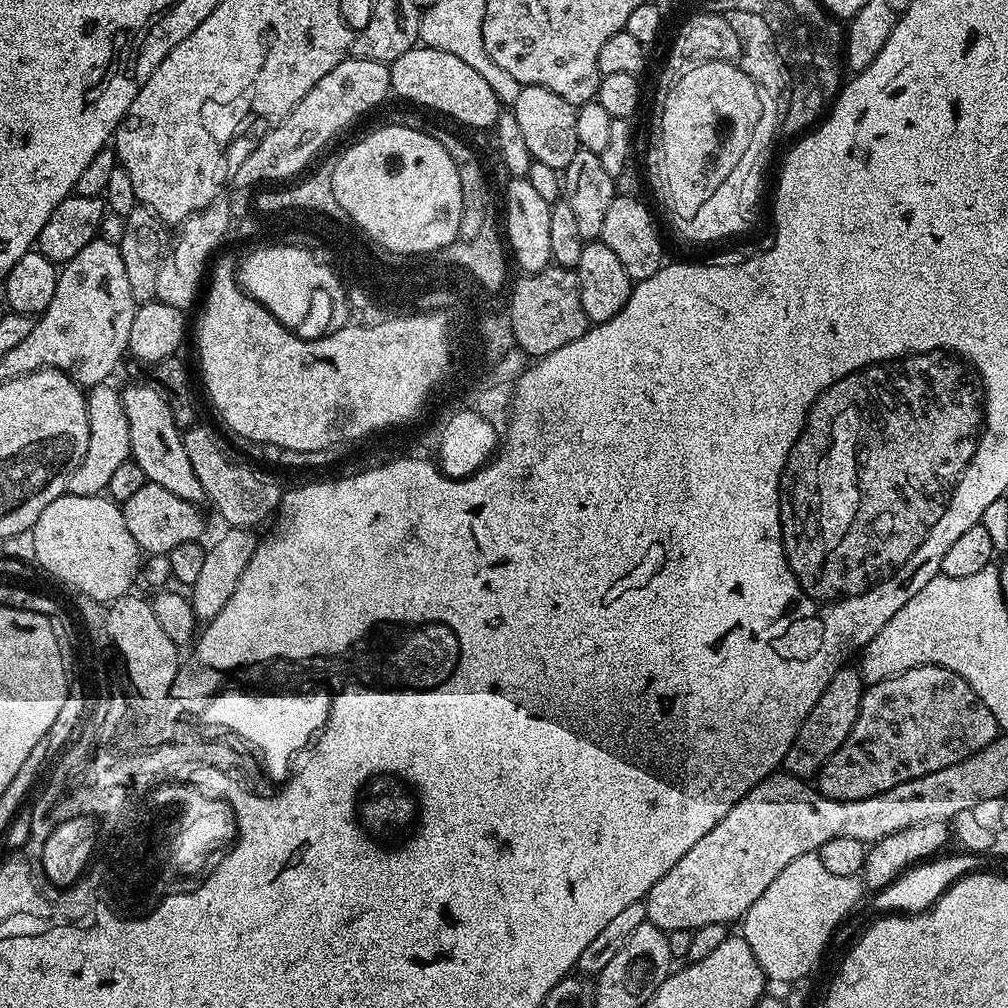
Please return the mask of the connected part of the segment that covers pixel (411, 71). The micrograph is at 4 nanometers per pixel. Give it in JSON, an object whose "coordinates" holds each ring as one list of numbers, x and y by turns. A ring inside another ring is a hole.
{"coordinates":[[417,46,406,50,402,58,395,60,389,67,391,91,412,104,421,104,424,108,433,108,468,128,491,129,499,118,502,105,495,96,489,83,481,74,465,62,446,54,446,50,434,50]]}

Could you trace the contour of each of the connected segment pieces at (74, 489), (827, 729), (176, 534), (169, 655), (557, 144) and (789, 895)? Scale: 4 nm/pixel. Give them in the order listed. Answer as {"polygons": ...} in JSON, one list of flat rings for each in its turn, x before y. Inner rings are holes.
{"polygons":[[[112,382,93,384,86,392,86,414,90,418,90,442,86,442,86,454,82,462,74,466,74,474,68,479,67,495,98,496,107,493,110,478,118,471,122,462,130,459,130,422,122,406,121,389,115,388]],[[845,666,836,671,834,678,830,678,830,686,826,686,826,690,822,690,822,698,818,698,818,702,814,702,814,710,810,710,810,714,806,714,790,750,786,750,786,758,782,765,783,771,787,772,789,776,801,778,812,778,819,773,824,763,838,750,838,746,842,746,842,742,846,742,846,738,858,718,865,687,864,679,861,678,855,667]],[[144,483,124,505,122,519,126,522,128,536,134,538,137,549,144,554,167,554,182,542,200,540,204,532,204,516,201,509,189,500,170,494,157,484]],[[122,594,120,604,112,609,109,617,109,627,115,636,122,665,118,668,105,669,105,677,114,681,119,687,131,687,134,690,148,694,151,705,159,705,167,699,170,686,180,669,178,662,179,647,166,638,162,626,158,626,158,618,154,618,154,610,144,607,143,595]],[[523,85,518,94,516,104,511,105,510,111,518,120,522,130,523,140,533,161,563,170,570,166,570,158,581,148,578,142,576,126,576,108,566,98,558,98,554,90,546,90,546,86]],[[807,852,799,858,794,858,794,861,770,882,765,893,745,914,740,924,740,932,769,981,793,984,810,976,809,973,819,962,832,934,848,912,861,900,863,894,866,894,866,889,860,876,847,878,831,874,823,865,819,853]]]}

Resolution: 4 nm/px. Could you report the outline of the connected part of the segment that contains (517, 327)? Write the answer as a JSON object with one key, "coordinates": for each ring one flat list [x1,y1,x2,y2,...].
{"coordinates":[[549,266,541,272,529,272,519,277,521,280,512,288,512,301,506,305,513,326,516,348,524,351,531,358,550,355,554,350,562,350,562,346,570,346,574,338,582,338,590,327,586,310,582,310,582,298,575,271,571,268]]}

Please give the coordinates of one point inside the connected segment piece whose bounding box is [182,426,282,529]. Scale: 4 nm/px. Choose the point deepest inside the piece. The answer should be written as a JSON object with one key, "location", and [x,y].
{"location":[243,497]}

